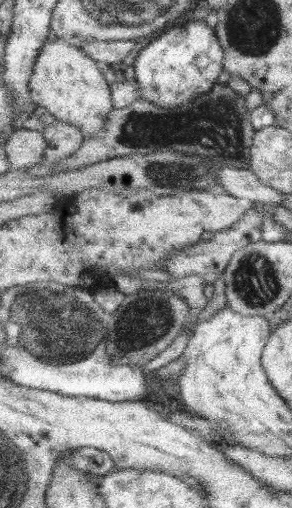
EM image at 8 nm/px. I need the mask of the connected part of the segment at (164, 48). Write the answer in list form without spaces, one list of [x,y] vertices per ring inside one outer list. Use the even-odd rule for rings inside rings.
[[[203,19],[187,21],[179,29],[169,27],[138,53],[134,61],[134,71],[136,82],[142,91],[141,96],[156,106],[171,111],[209,93],[217,84],[219,75],[223,73],[224,62],[224,48],[217,31],[211,29]]]

